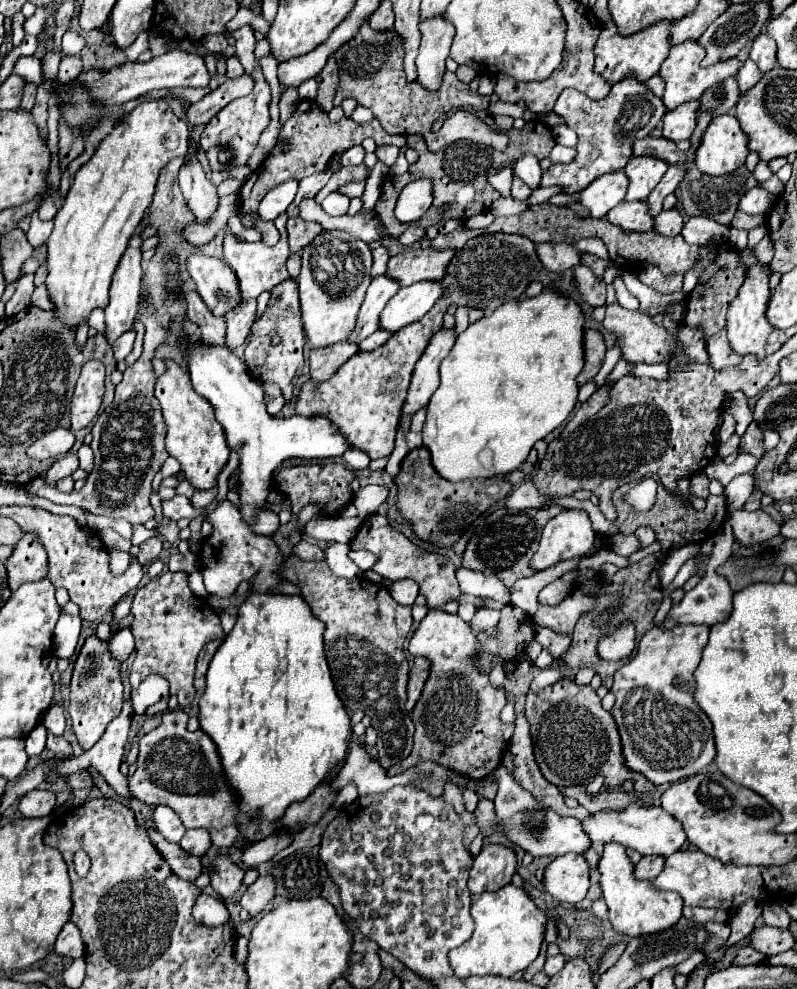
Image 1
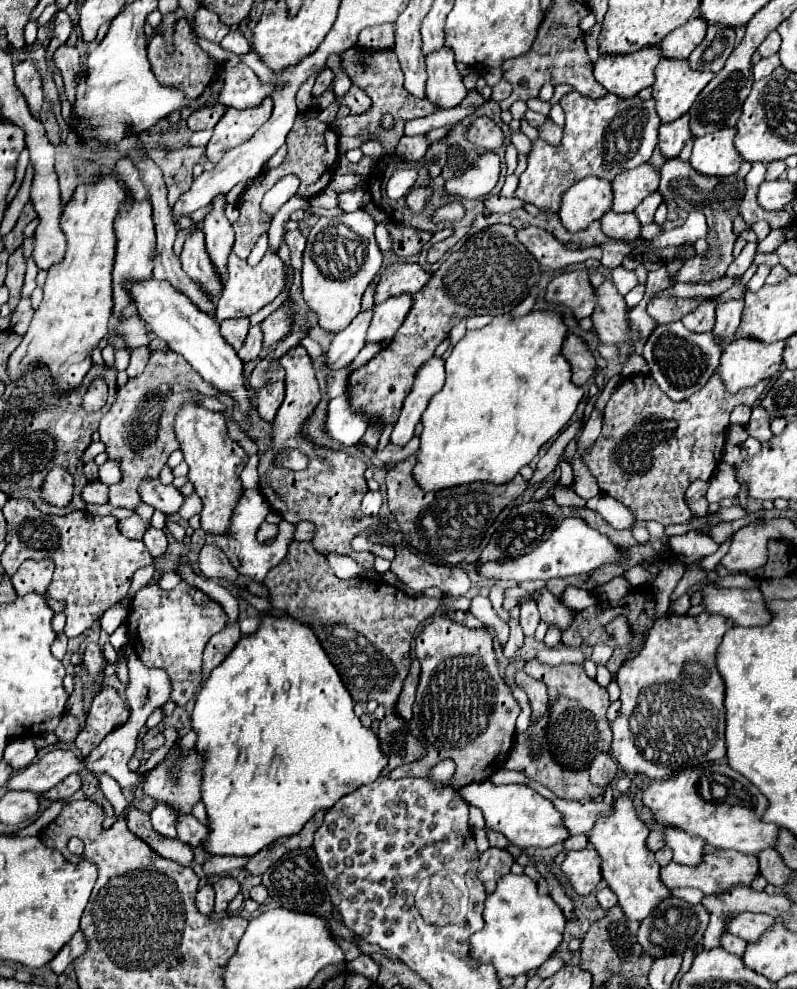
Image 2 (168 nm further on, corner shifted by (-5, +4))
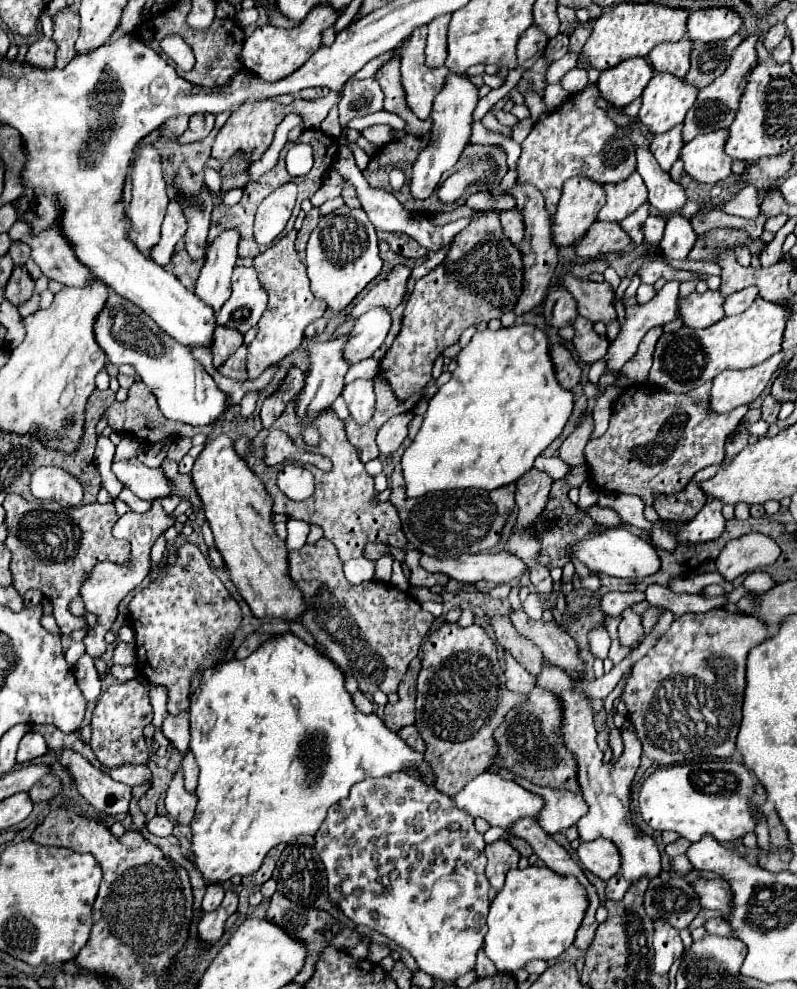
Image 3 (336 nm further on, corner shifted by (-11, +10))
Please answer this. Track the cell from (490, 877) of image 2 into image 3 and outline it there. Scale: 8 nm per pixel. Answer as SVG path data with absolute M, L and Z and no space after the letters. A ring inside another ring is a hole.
M497 840L493 844L487 844L485 848L487 852L487 878L489 878L489 884L495 892L499 892L503 888L503 882L505 882L505 874L511 870L511 868L517 868L519 860L521 860L521 854L505 840Z

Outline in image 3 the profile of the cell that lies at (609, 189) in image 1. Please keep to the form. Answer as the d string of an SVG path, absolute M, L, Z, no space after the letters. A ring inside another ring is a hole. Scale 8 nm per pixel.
M587 178L567 180L551 224L553 242L557 246L573 246L595 222L603 202L605 192L601 184Z

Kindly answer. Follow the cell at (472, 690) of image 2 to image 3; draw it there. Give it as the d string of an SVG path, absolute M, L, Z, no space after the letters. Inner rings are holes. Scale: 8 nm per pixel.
M441 624L439 630L435 630L433 634L429 634L423 642L423 656L421 656L421 672L419 672L419 678L417 678L417 730L419 734L423 736L423 742L425 742L425 760L431 764L433 772L435 772L435 788L447 796L453 796L457 794L471 778L479 776L481 772L485 772L491 764L493 764L493 758L497 754L497 744L493 740L493 730L503 722L507 710L515 708L515 706L521 706L525 702L525 694L515 694L515 692L509 692L505 688L505 674L501 672L501 666L499 666L499 660L497 660L497 652L495 652L495 644L493 640L489 638L489 634L481 628L481 626L467 626L467 628L461 628L457 624Z

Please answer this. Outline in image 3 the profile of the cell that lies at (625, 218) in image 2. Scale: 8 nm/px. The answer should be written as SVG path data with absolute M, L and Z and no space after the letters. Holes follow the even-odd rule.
M593 222L587 234L575 246L579 258L599 258L599 254L623 252L631 240L617 222Z

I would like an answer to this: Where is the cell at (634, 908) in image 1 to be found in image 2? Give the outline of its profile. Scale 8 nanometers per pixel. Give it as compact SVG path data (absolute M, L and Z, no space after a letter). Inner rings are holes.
M627 796L615 798L615 812L609 818L603 818L595 824L593 832L589 834L591 846L599 852L601 858L601 874L607 886L617 894L619 906L629 920L645 920L659 906L671 898L671 890L661 884L659 864L653 858L653 852L645 848L645 838L649 828L639 820L631 800Z

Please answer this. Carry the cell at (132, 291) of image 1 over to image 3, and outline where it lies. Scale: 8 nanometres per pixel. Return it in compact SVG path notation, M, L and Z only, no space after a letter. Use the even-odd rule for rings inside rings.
M145 144L137 152L137 156L133 160L131 182L133 182L133 200L125 212L127 218L131 220L129 238L141 252L147 252L149 248L153 248L159 242L161 222L163 222L163 216L165 216L165 210L169 204L169 198L165 192L165 178L163 178L163 170L161 170L161 154L155 150L153 144Z

